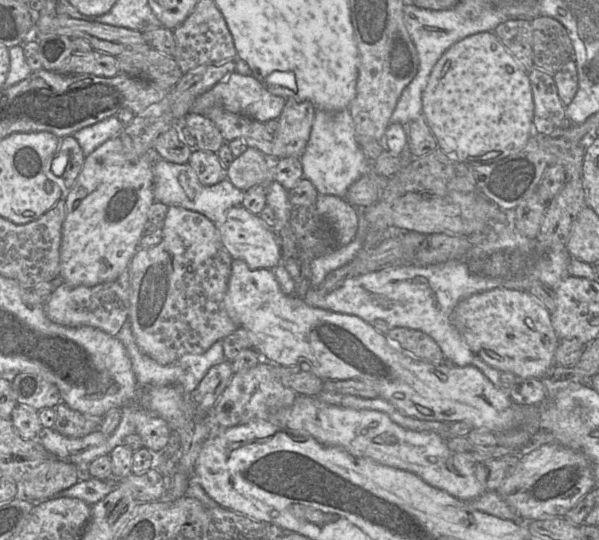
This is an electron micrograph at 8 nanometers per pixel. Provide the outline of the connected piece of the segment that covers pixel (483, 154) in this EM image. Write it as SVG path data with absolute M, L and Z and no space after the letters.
M493 31L468 36L447 49L434 65L422 94L422 114L436 138L438 148L445 154L467 165L494 163L521 150L533 134L534 100L528 72L519 65Z

